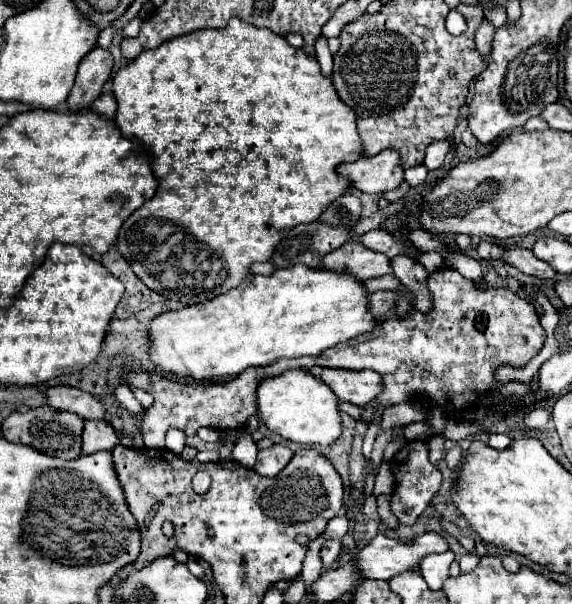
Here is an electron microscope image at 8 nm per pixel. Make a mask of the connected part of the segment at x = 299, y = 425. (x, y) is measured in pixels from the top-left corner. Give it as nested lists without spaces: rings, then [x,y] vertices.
[[[286,370],[258,386],[258,414],[266,428],[304,446],[328,446],[342,434],[338,396],[308,370]]]

